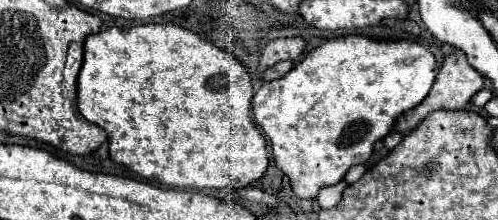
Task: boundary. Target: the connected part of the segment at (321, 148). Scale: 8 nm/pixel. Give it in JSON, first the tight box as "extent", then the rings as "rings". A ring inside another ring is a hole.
{"extent":[253,36,435,200],"rings":[[[345,36],[345,38],[335,38],[335,40],[327,40],[323,42],[319,48],[311,50],[291,72],[287,72],[283,78],[277,78],[273,82],[263,82],[259,86],[259,90],[253,96],[253,120],[256,124],[261,126],[263,134],[269,136],[269,140],[273,142],[273,158],[275,158],[275,164],[277,168],[291,180],[291,188],[295,192],[295,196],[303,198],[303,200],[315,200],[317,198],[317,192],[325,186],[333,186],[337,182],[341,182],[347,174],[347,170],[353,166],[353,164],[365,164],[373,152],[373,144],[381,138],[385,138],[393,126],[395,126],[395,120],[415,108],[417,104],[423,102],[423,98],[429,94],[431,86],[435,82],[435,58],[433,54],[417,44],[417,42],[411,42],[411,40],[371,40],[371,38],[363,38],[363,36]]]}

